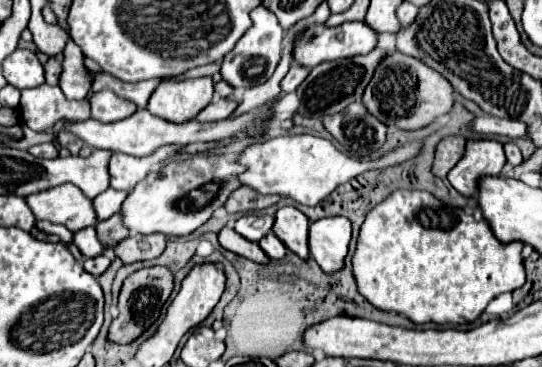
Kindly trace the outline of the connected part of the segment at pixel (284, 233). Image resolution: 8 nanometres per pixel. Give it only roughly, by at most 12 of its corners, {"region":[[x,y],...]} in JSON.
{"region":[[293,206],[275,214],[275,236],[299,258],[309,258],[309,218]]}

